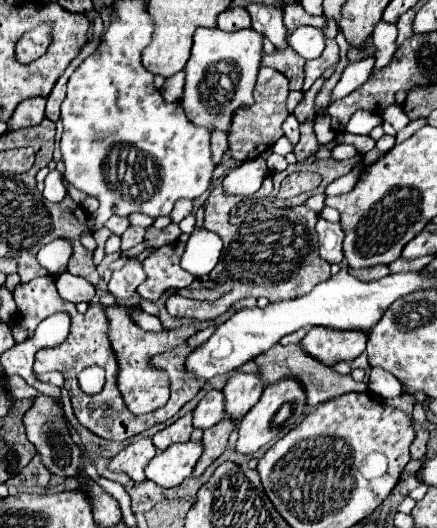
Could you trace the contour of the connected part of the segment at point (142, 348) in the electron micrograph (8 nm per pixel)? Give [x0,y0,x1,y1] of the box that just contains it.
[105,306,197,414]

